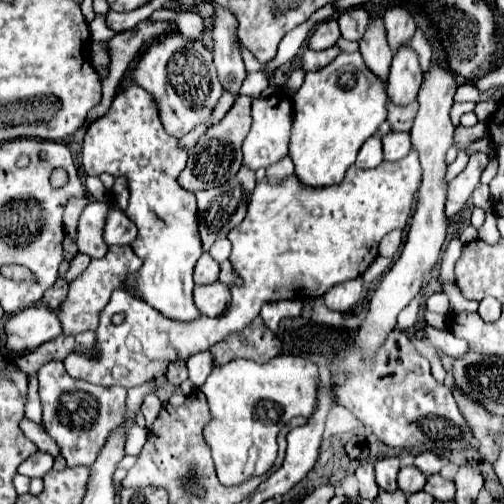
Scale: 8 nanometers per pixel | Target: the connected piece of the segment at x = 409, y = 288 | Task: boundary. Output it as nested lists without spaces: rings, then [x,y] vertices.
[[[433,55],[429,71],[423,77],[423,85],[419,89],[419,113],[415,117],[413,129],[411,129],[411,145],[419,151],[421,167],[423,167],[423,183],[419,187],[419,203],[411,219],[411,229],[407,235],[407,243],[403,247],[401,257],[393,263],[393,267],[383,275],[379,287],[375,289],[367,315],[363,317],[363,325],[359,329],[357,345],[365,349],[367,355],[373,353],[375,347],[383,343],[383,339],[393,331],[397,323],[397,315],[409,305],[409,301],[419,293],[421,283],[427,273],[433,271],[439,251],[443,247],[445,235],[447,235],[447,217],[443,213],[445,209],[445,153],[453,145],[453,123],[449,119],[449,109],[453,105],[453,95],[457,89],[455,73],[451,69],[443,67],[437,57]]]

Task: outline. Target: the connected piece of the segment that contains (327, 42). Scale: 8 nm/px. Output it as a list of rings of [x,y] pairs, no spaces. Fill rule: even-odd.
[[[335,19],[323,21],[323,23],[317,25],[315,33],[311,35],[311,39],[309,39],[309,49],[313,49],[313,51],[329,49],[329,47],[333,47],[333,45],[337,43],[339,37],[341,37],[341,33],[339,33],[337,21],[335,21]]]

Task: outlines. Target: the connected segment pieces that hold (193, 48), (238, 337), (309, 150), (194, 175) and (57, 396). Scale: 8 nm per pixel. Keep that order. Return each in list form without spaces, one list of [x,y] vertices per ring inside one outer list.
[[[171,33],[151,43],[135,63],[133,79],[139,87],[151,91],[167,133],[175,137],[183,137],[195,125],[207,121],[213,105],[223,93],[211,51],[201,39],[185,39],[181,33]]]
[[[257,317],[247,329],[225,337],[209,351],[213,355],[213,367],[225,365],[233,359],[251,359],[257,363],[267,363],[273,357],[281,355],[283,343],[263,325],[263,319]]]
[[[359,51],[339,53],[327,67],[307,73],[303,85],[293,95],[295,121],[289,145],[299,181],[309,187],[341,183],[365,139],[375,135],[387,119],[387,101],[387,81],[367,69]]]
[[[239,95],[233,107],[229,109],[229,113],[221,119],[221,123],[213,125],[189,151],[189,161],[183,173],[179,175],[179,185],[189,191],[205,191],[227,183],[241,167],[243,161],[241,145],[249,129],[251,129],[251,97]]]
[[[51,361],[39,369],[39,395],[43,403],[43,427],[59,443],[61,455],[67,467],[91,465],[99,455],[99,449],[107,443],[111,429],[123,421],[123,409],[127,389],[123,387],[99,387],[87,381],[75,381],[67,375],[61,361]]]

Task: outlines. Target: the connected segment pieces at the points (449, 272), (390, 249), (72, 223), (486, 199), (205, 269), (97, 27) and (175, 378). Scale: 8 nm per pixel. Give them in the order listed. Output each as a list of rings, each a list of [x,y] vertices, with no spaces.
[[[453,237],[445,251],[443,251],[443,259],[441,259],[441,281],[455,281],[455,273],[453,273],[453,267],[461,255],[461,249],[463,249],[463,243],[459,241],[459,237]]]
[[[395,229],[395,231],[387,233],[383,237],[383,241],[379,243],[379,255],[381,257],[393,257],[395,251],[399,249],[399,245],[401,245],[401,235],[403,235],[401,229]]]
[[[71,197],[71,201],[67,201],[63,221],[65,221],[65,231],[67,231],[69,237],[75,237],[77,219],[79,219],[79,215],[81,215],[81,211],[85,209],[87,203],[89,203],[89,199],[85,199],[85,197]]]
[[[479,185],[479,187],[473,191],[473,195],[471,195],[471,201],[473,201],[473,205],[477,205],[477,207],[483,207],[485,211],[489,211],[489,209],[491,209],[489,185]]]
[[[203,253],[195,265],[195,283],[197,285],[205,285],[205,283],[213,283],[217,281],[217,275],[219,275],[219,263],[215,259],[211,259],[209,253]]]
[[[96,14],[94,20],[89,24],[92,41],[109,41],[114,35],[115,31],[109,29],[105,23],[105,15]]]
[[[175,361],[173,365],[169,365],[169,373],[167,373],[167,379],[179,387],[179,383],[183,383],[187,379],[187,369],[177,369],[177,367],[183,367],[183,361]]]

